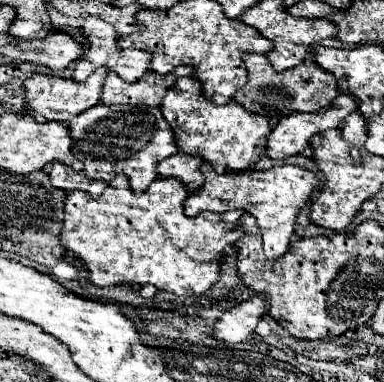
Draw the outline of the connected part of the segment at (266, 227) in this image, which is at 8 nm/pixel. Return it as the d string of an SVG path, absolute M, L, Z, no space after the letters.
M207 163L199 167L199 171L205 177L205 183L195 191L189 193L185 199L185 213L189 217L199 215L201 211L213 211L213 213L225 213L229 209L243 209L245 213L253 215L257 219L261 237L263 237L263 251L267 259L279 259L287 253L289 241L293 237L295 219L299 209L309 201L309 195L319 185L319 179L313 171L295 167L295 165L281 165L267 171L241 171L239 175L215 175Z

